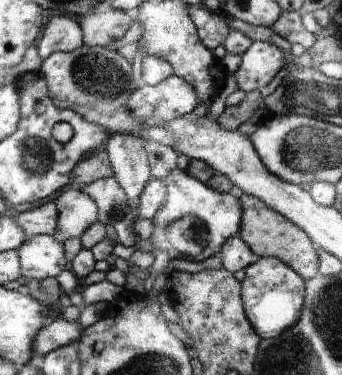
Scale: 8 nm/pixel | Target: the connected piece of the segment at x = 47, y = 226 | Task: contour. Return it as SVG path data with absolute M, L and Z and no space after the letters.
M57 201L49 202L39 208L20 213L16 218L17 223L26 231L28 238L37 235L59 236L60 209Z

